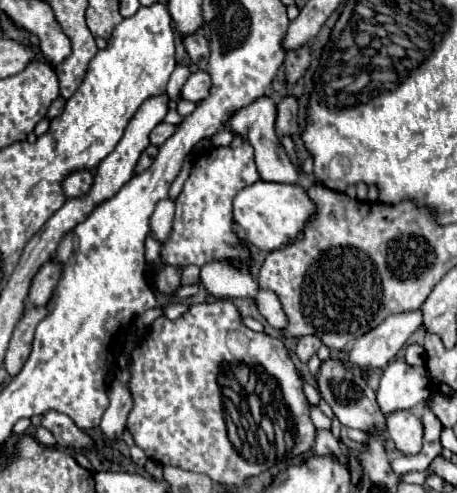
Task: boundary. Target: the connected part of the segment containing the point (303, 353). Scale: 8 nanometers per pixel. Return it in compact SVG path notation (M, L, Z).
M303 336L303 338L299 338L299 342L297 342L295 354L297 354L297 358L299 358L303 364L307 364L309 358L311 358L313 354L317 354L319 346L321 346L321 340L319 340L317 336Z

